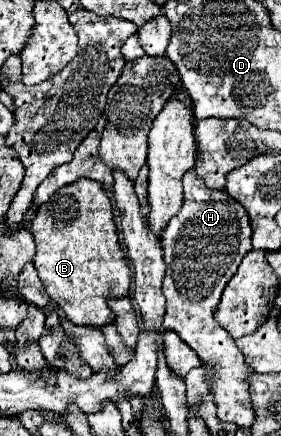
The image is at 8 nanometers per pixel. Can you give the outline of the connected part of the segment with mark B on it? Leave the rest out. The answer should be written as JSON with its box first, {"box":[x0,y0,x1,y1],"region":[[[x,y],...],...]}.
{"box":[31,178,131,326],"region":[[[81,178],[73,184],[59,188],[43,206],[39,206],[37,216],[31,222],[31,232],[35,236],[37,254],[33,266],[51,296],[51,300],[65,312],[65,316],[77,326],[105,326],[113,322],[113,312],[107,306],[109,298],[127,296],[131,284],[131,268],[119,246],[117,226],[113,220],[113,206],[105,188],[97,180]]]}

